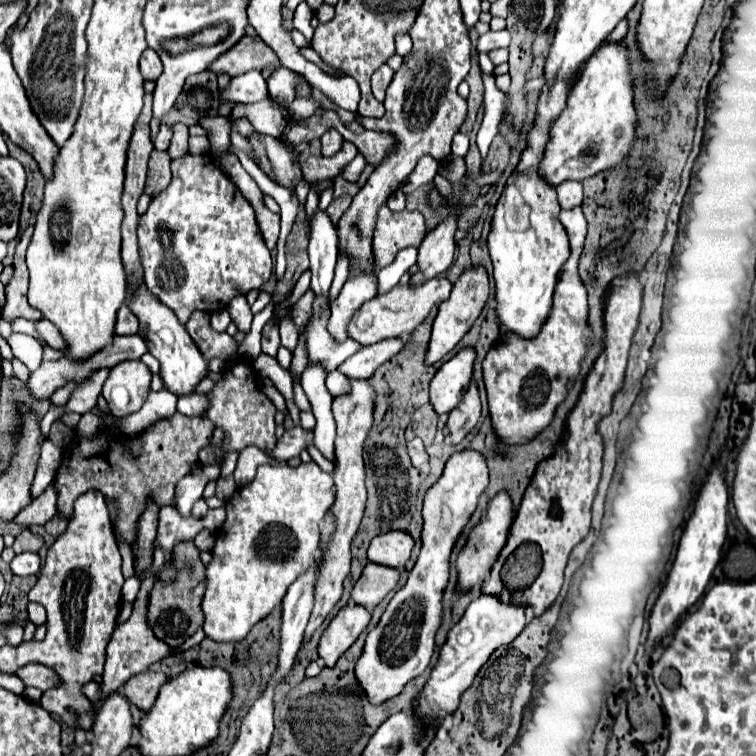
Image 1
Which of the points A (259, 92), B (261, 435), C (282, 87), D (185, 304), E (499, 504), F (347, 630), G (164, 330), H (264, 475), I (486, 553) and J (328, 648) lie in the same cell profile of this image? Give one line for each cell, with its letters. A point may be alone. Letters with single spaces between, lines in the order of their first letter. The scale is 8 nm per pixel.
A
B
C
D
E I
F J
G
H

